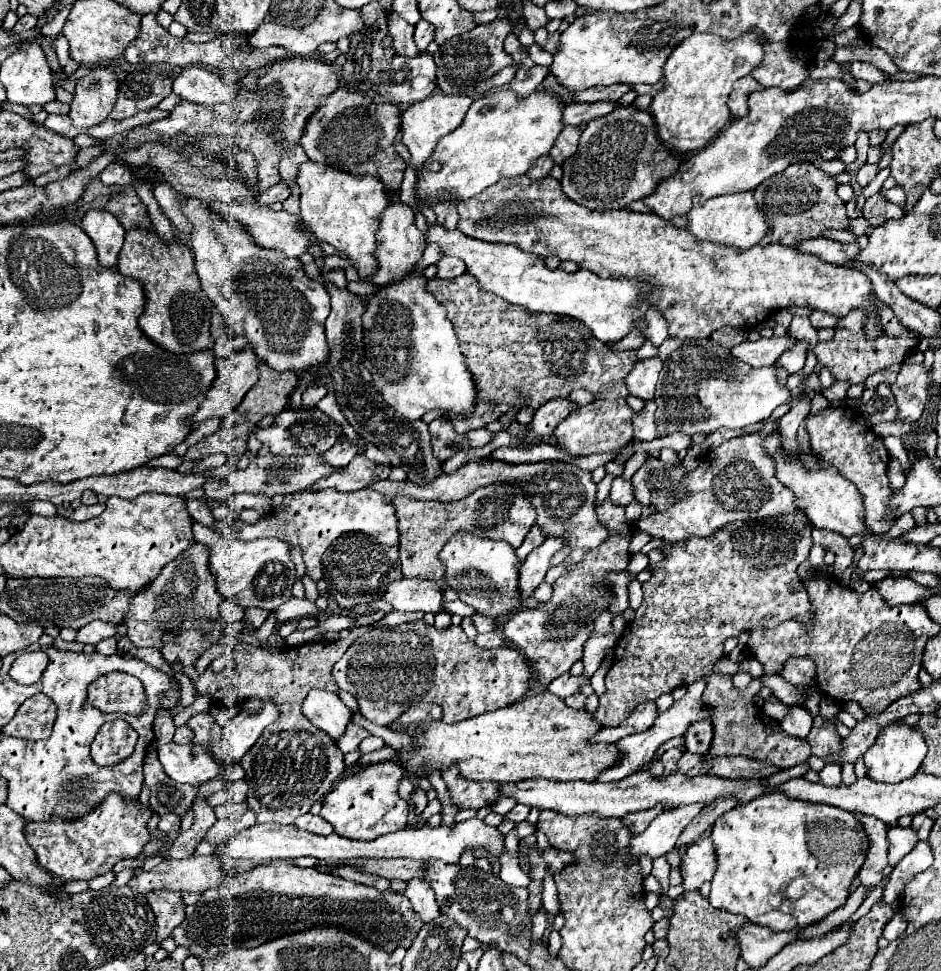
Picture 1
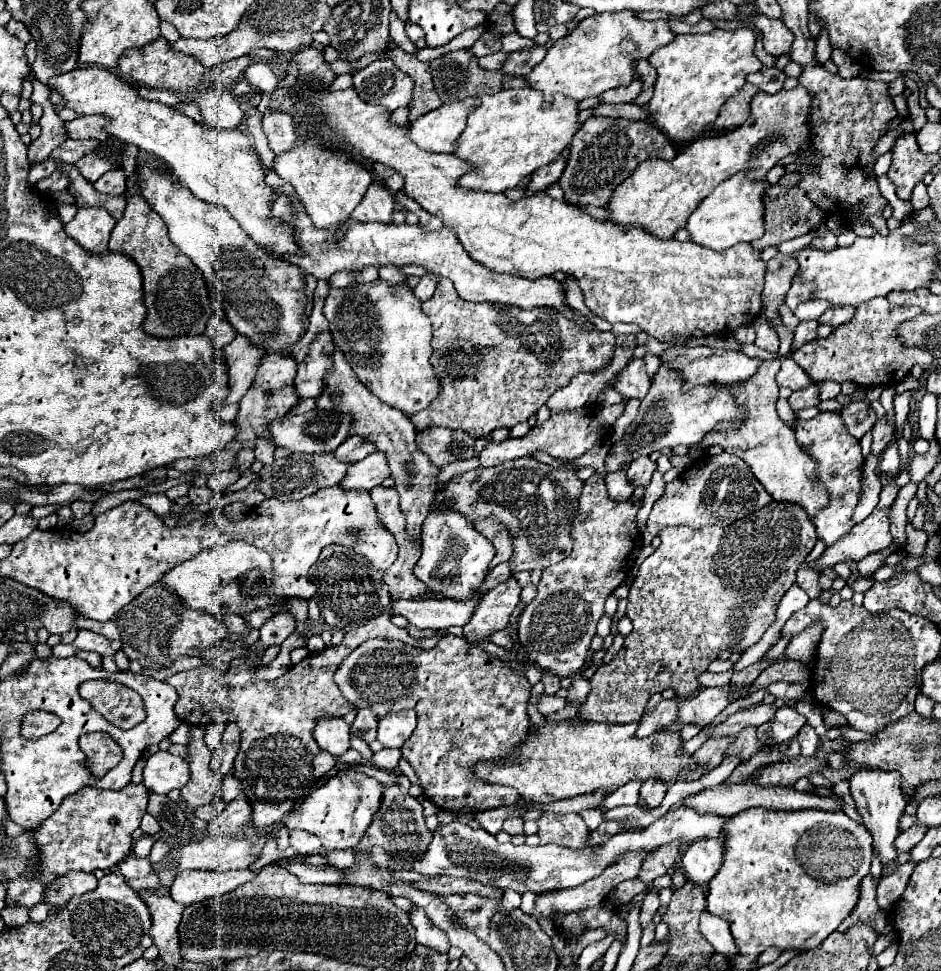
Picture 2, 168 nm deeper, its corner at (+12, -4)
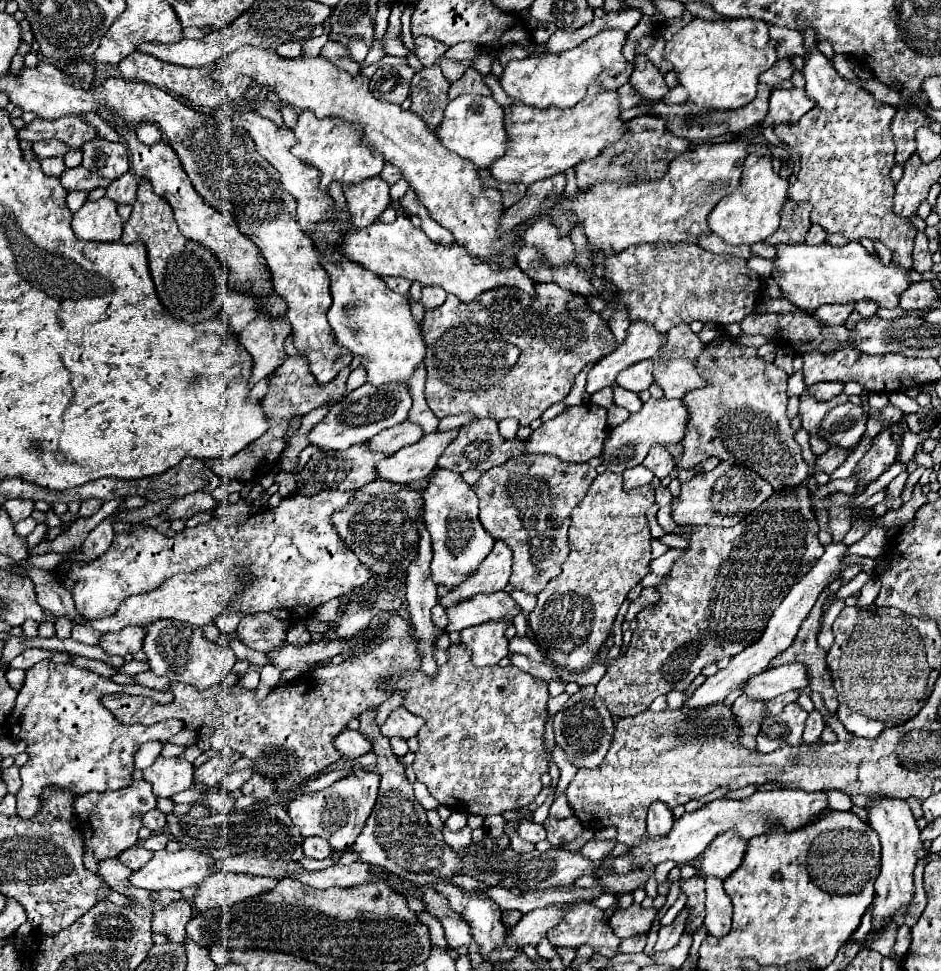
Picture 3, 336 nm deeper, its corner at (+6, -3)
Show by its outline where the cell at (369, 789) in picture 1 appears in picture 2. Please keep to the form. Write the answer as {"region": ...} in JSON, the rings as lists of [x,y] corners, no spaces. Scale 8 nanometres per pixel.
{"region":[[[342,770],[332,776],[324,786],[316,788],[298,808],[294,808],[284,818],[284,824],[290,830],[298,828],[316,834],[322,840],[324,848],[354,848],[364,836],[364,830],[372,824],[376,810],[380,810],[382,790],[384,786],[376,778],[354,770]]]}

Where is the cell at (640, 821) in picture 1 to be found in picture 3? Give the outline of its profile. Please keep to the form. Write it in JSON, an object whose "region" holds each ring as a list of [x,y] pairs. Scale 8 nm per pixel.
{"region":[[[588,841],[584,847],[582,847],[582,851],[580,851],[584,857],[588,857],[588,859],[592,859],[594,863],[600,863],[602,861],[602,843],[598,843],[598,841]]]}

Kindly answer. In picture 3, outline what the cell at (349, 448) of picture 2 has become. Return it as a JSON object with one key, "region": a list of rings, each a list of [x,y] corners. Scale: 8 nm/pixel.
{"region":[[[404,421],[396,427],[390,427],[382,433],[378,433],[370,443],[366,443],[374,451],[384,451],[384,453],[396,453],[398,449],[406,445],[414,445],[424,437],[424,431],[420,425]]]}

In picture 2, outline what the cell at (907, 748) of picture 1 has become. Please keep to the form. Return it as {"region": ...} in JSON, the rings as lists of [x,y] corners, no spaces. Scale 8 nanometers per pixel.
{"region":[[[856,768],[856,772],[850,776],[850,794],[856,802],[856,810],[862,814],[864,818],[864,826],[866,830],[872,834],[874,838],[874,846],[880,852],[880,860],[882,864],[892,864],[896,858],[896,850],[894,850],[894,838],[900,834],[898,830],[898,820],[904,814],[906,808],[906,796],[900,788],[900,772],[896,770],[868,770],[868,768]]]}

